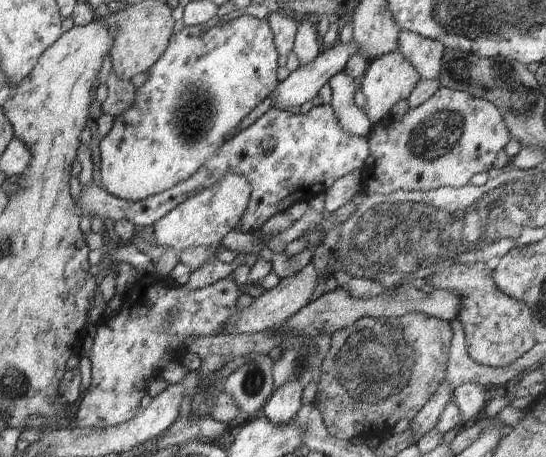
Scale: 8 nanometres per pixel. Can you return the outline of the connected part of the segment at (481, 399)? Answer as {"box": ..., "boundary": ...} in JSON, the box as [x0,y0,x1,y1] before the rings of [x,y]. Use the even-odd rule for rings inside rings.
{"box":[453,382,487,425],"boundary":[[[466,382],[453,389],[454,402],[466,425],[481,417],[487,402],[486,389],[487,387],[476,382]]]}

